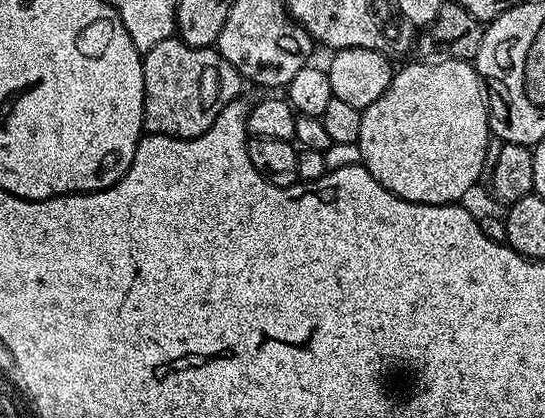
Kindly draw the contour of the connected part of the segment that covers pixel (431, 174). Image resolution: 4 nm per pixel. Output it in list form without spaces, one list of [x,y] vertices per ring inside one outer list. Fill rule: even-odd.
[[[442,57],[442,60],[439,63],[410,63],[407,67],[398,67],[395,70],[394,76],[392,77],[392,81],[388,85],[388,89],[383,95],[380,97],[376,97],[376,101],[372,101],[372,105],[368,105],[362,111],[362,120],[360,121],[360,137],[358,138],[358,142],[356,144],[356,150],[362,154],[362,159],[360,158],[361,166],[366,167],[368,169],[368,173],[372,173],[372,177],[376,177],[376,181],[380,181],[380,185],[384,185],[384,189],[388,189],[394,195],[398,195],[404,201],[412,201],[413,203],[427,203],[428,205],[440,205],[441,203],[458,203],[459,201],[465,200],[462,199],[466,194],[470,191],[470,186],[473,185],[474,182],[477,181],[478,178],[483,178],[484,168],[488,163],[488,155],[486,159],[486,150],[490,147],[490,139],[492,140],[492,132],[490,130],[490,116],[492,114],[491,108],[488,106],[488,92],[486,89],[486,84],[483,83],[481,75],[478,73],[478,68],[475,66],[473,62],[464,60],[464,59],[451,59],[449,57]]]

